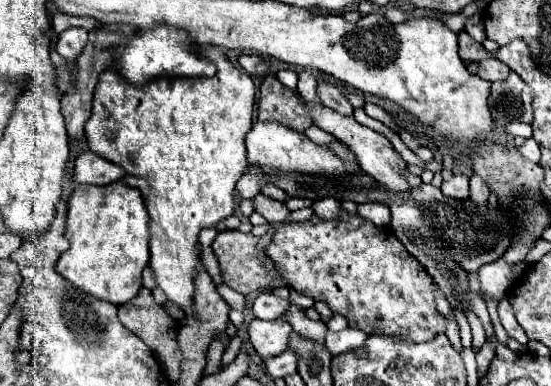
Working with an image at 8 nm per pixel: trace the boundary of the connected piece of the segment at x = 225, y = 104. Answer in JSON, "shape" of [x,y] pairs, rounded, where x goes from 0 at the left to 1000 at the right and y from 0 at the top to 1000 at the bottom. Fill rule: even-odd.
{"shape":[[[370,119],[367,140],[381,150],[396,187],[388,202],[290,202],[247,233],[211,202],[207,181],[192,181],[171,233],[167,301],[156,316],[160,383],[178,404],[221,430],[229,451],[261,461],[272,477],[265,539],[272,554],[272,694],[283,736],[312,788],[334,813],[348,819],[352,788],[352,715],[363,689],[356,648],[359,611],[370,591],[388,591],[399,570],[425,554],[428,472],[450,440],[443,352],[457,332],[457,290],[465,264],[465,228],[457,202],[417,166],[407,135]]]}

